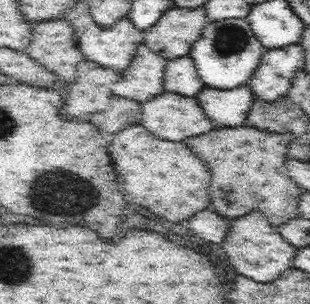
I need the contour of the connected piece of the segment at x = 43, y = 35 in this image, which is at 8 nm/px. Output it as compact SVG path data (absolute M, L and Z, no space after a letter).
M67 18L33 23L28 53L58 75L64 84L75 81L77 67L87 59L78 45L73 25Z

